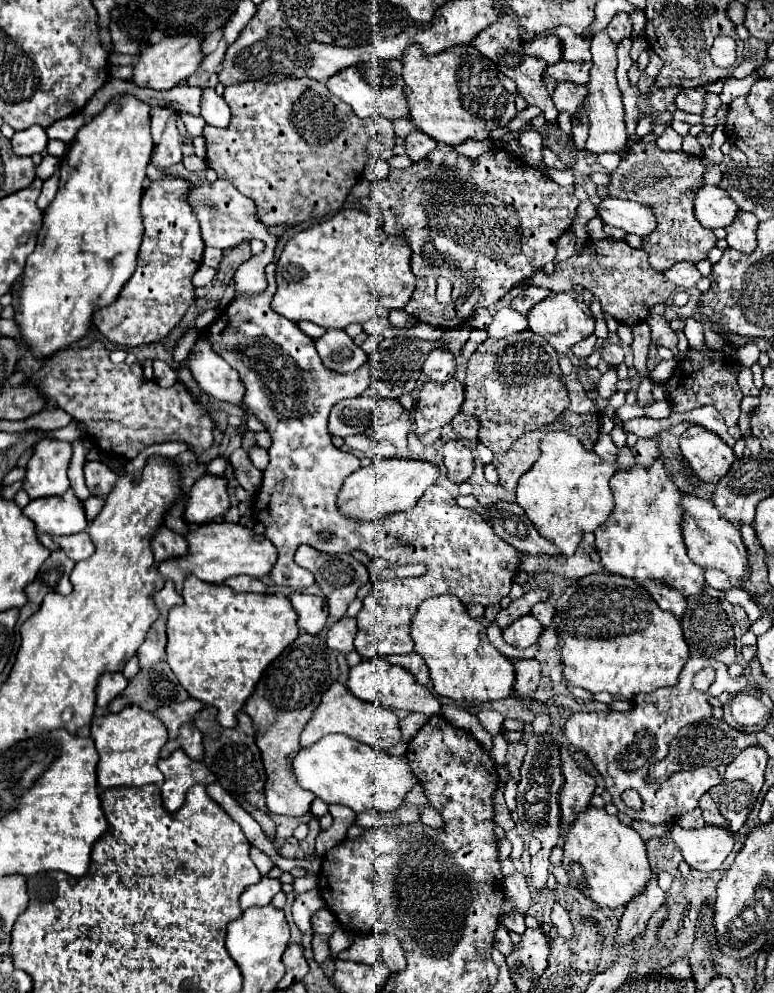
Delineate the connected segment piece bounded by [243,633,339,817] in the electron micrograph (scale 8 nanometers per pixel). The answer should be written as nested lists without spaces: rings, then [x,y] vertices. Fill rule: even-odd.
[[[301,633],[265,671],[259,679],[253,695],[245,701],[243,711],[253,719],[253,727],[257,733],[257,745],[261,751],[261,759],[267,773],[265,783],[265,803],[271,813],[277,815],[305,815],[311,809],[313,793],[301,789],[291,771],[291,759],[299,753],[299,735],[309,721],[311,713],[321,701],[321,695],[327,687],[339,677],[335,653],[327,649],[327,645],[309,633]]]

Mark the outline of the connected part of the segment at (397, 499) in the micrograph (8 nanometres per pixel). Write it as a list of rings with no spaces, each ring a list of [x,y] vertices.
[[[379,459],[379,461],[373,461],[373,465],[369,467],[357,469],[345,479],[337,505],[351,519],[377,521],[387,513],[411,509],[419,501],[419,497],[425,493],[425,489],[435,483],[437,477],[439,477],[439,465],[429,463],[429,461]]]

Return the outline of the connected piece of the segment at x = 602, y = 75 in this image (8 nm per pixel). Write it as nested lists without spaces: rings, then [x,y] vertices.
[[[599,31],[591,37],[591,53],[593,53],[593,67],[591,67],[591,79],[587,81],[587,97],[583,101],[583,107],[589,115],[589,139],[585,147],[591,153],[617,153],[625,155],[627,153],[627,129],[625,129],[625,119],[623,119],[623,105],[621,105],[621,91],[617,87],[615,79],[615,67],[617,67],[617,57],[615,57],[617,45],[609,39],[605,31]]]

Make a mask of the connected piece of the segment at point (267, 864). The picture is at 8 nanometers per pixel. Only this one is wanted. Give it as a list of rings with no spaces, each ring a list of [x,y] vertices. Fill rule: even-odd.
[[[251,847],[251,859],[253,859],[253,863],[257,865],[257,869],[261,871],[261,875],[267,875],[267,873],[273,869],[271,859],[269,859],[263,851],[259,851],[257,847]]]

